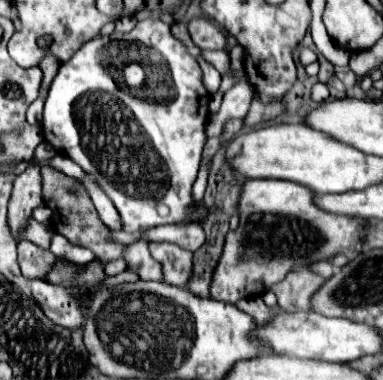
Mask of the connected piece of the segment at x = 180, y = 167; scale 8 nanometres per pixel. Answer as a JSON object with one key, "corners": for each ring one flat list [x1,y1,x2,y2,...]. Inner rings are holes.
{"corners":[[146,18,140,20,136,24,134,30,130,32,114,32,110,36,96,36,88,42,84,42,70,60,62,62,56,78,52,80,50,92,48,92,48,100,44,104,44,120,42,120,42,128,44,128,44,136,46,140,62,154,66,154,68,158,72,158,86,174,90,174,98,186,108,194,108,198,114,202,116,210,122,216,124,222,124,230,126,232,138,232,150,226,160,226,160,224,184,224,184,222,200,222,200,216,204,216,204,202,194,204,192,198,192,184,196,182,196,174,198,174,198,166,200,166,200,156,202,156,202,148,206,142,206,120,208,120,208,102,210,102,210,92,206,90,204,82,202,82,202,68,198,66,198,62,190,56,188,48,184,46,184,42,180,42,178,38,172,36,170,26,162,20,154,20,154,18],[124,52,142,52,142,62,128,62,124,64]]}

